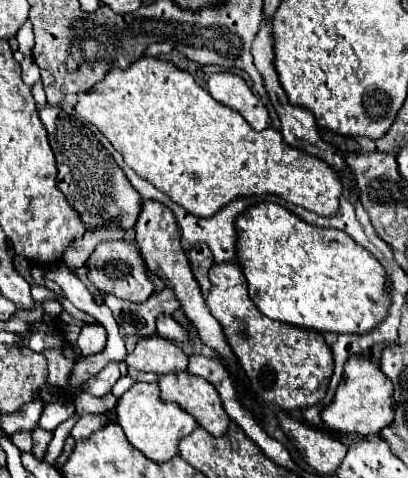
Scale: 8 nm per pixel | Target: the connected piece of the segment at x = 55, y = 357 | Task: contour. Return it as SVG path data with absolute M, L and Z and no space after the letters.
M45 348L45 352L41 352L41 354L49 362L49 378L47 378L47 382L51 386L55 386L55 388L65 390L69 374L73 370L73 362L63 356L61 348Z

